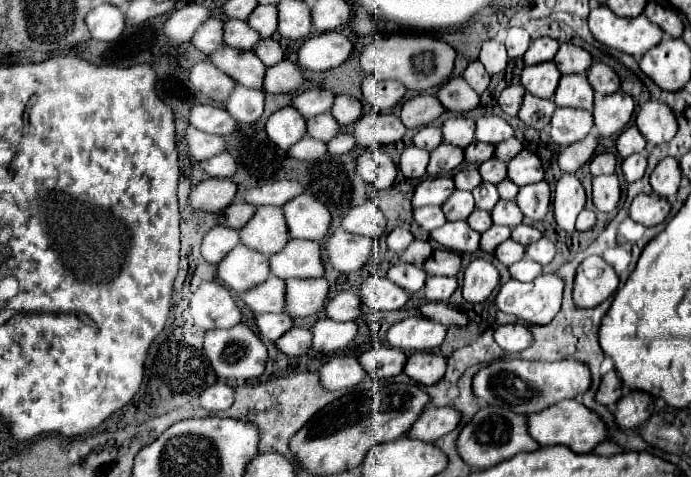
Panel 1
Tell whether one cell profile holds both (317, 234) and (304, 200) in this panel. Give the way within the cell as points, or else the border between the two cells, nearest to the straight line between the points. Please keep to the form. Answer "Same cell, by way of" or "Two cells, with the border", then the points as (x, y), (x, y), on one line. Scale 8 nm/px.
Same cell, by way of (319, 232)

